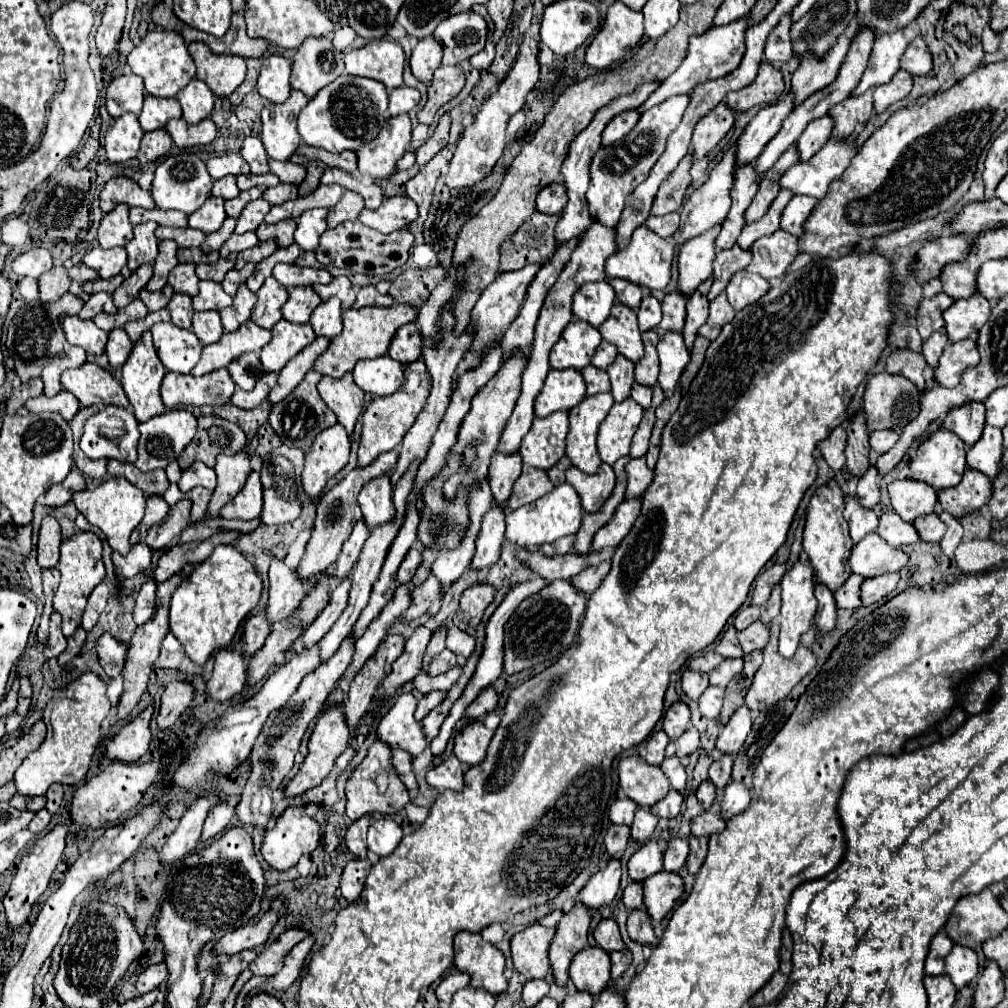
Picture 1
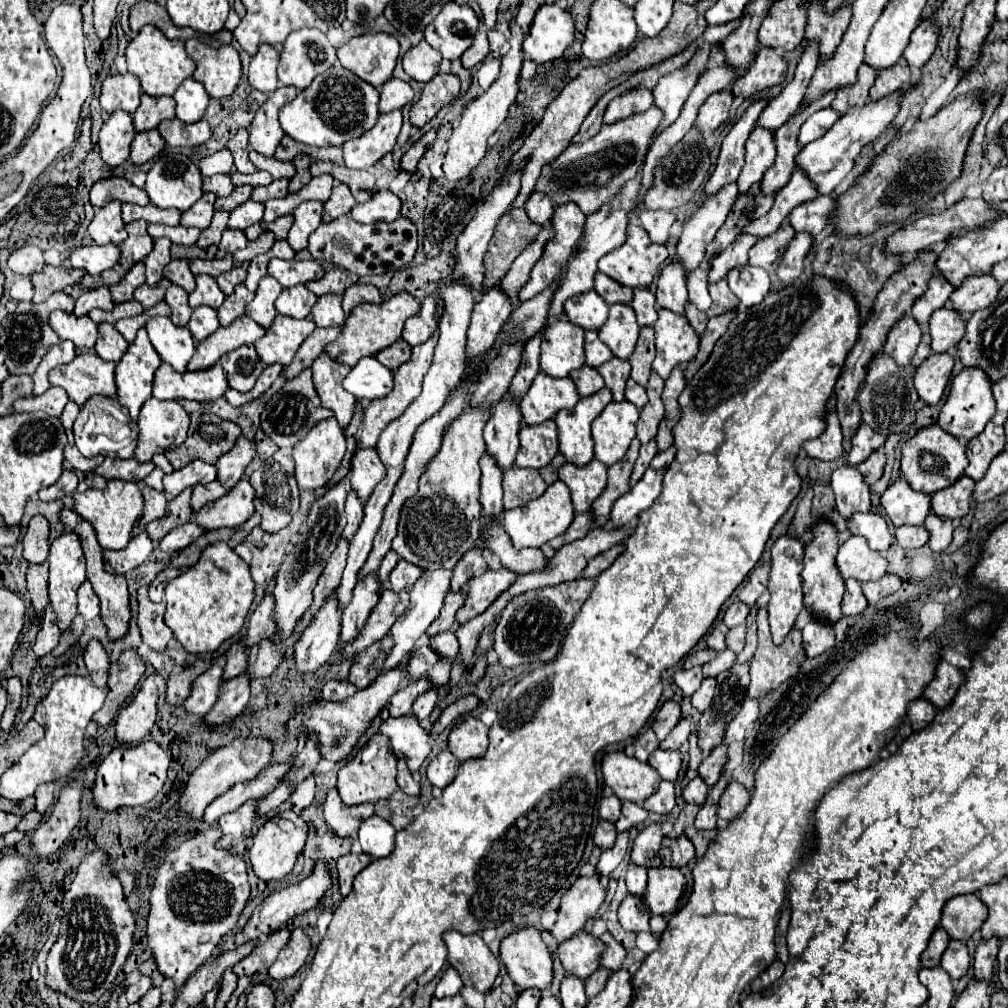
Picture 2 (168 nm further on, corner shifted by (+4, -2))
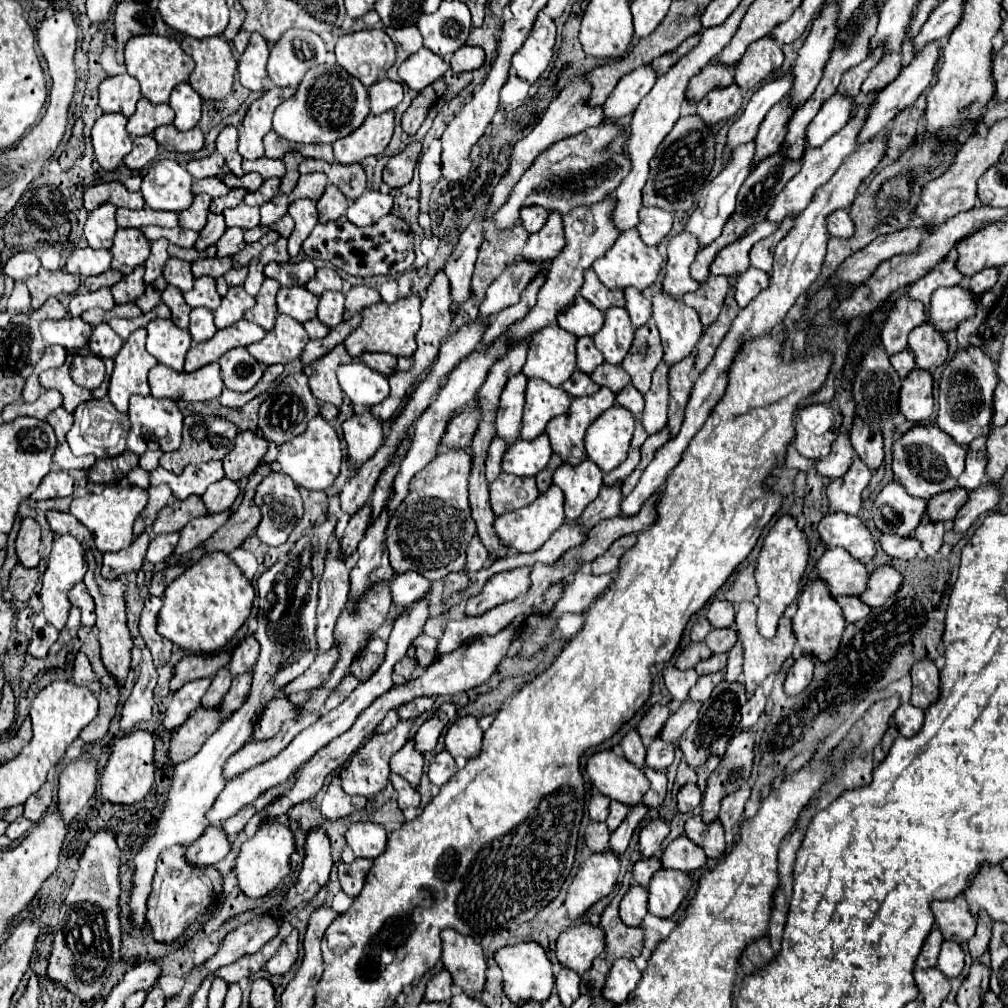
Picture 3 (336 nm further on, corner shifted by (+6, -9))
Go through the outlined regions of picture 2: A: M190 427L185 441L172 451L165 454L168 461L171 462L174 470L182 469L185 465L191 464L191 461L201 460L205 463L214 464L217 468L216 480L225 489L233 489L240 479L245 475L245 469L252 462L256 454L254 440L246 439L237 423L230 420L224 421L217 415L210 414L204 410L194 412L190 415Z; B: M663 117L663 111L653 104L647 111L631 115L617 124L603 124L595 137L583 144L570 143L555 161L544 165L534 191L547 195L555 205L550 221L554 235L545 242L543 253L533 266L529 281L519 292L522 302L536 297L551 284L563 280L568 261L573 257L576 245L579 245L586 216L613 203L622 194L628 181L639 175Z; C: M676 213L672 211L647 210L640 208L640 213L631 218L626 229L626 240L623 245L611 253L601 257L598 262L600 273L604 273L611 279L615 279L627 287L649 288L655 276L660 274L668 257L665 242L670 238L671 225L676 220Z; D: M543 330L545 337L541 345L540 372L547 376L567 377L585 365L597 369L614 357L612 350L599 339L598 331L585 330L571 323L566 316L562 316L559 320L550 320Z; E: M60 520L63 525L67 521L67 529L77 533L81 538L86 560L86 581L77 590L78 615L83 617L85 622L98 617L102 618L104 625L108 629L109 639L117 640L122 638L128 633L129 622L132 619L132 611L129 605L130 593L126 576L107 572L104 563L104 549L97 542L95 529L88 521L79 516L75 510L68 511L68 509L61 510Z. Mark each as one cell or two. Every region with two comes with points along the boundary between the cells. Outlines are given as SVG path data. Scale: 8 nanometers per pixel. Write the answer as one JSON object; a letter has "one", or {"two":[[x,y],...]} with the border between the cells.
{"A":{"two":[[240,434],[232,447],[219,456],[215,463]]},"B":{"two":[[555,205],[572,201],[585,216]]},"C":{"two":[[636,218],[636,221],[652,240],[664,244]]},"D":{"two":[[586,330],[584,332],[584,362],[586,364]]},"E":{"two":[[86,580],[90,582],[98,598],[99,616]]}}

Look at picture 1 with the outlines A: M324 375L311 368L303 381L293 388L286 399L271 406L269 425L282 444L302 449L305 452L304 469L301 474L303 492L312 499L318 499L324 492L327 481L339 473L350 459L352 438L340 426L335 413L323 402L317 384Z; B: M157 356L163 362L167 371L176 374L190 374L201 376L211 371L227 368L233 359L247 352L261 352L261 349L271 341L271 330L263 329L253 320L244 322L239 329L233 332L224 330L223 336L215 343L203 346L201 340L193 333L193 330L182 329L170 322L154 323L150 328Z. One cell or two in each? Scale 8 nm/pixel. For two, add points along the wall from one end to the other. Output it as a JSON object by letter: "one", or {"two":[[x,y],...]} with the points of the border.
{"A":{"two":[[337,422],[321,430],[314,437],[305,452]]},"B":{"two":[[203,346],[198,360],[189,371],[190,373]]}}

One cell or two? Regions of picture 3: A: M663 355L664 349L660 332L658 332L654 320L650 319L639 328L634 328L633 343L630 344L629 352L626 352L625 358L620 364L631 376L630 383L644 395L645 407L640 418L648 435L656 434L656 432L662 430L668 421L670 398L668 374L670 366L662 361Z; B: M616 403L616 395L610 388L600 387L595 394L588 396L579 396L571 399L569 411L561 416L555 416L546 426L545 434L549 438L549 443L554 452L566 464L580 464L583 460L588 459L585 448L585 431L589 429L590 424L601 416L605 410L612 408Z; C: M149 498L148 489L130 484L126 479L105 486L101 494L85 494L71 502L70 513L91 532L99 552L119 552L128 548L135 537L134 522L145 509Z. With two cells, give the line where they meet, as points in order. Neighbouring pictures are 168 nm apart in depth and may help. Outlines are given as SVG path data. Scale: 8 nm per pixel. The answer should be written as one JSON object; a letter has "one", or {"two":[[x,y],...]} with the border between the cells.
{"A":{"two":[[661,360],[651,374],[651,383],[644,395]]},"B":"one","C":"one"}

